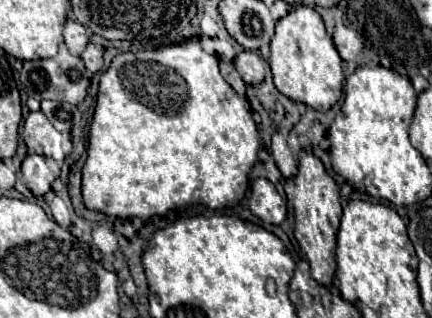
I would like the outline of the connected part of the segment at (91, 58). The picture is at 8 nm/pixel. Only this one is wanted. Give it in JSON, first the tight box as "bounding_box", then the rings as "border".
{"bounding_box":[80,43,104,73],"border":[[[88,43],[88,47],[84,49],[84,53],[80,57],[82,57],[82,61],[84,61],[84,65],[86,65],[88,71],[94,71],[96,73],[104,65],[104,61],[102,61],[102,49],[96,47],[94,43]]]}

